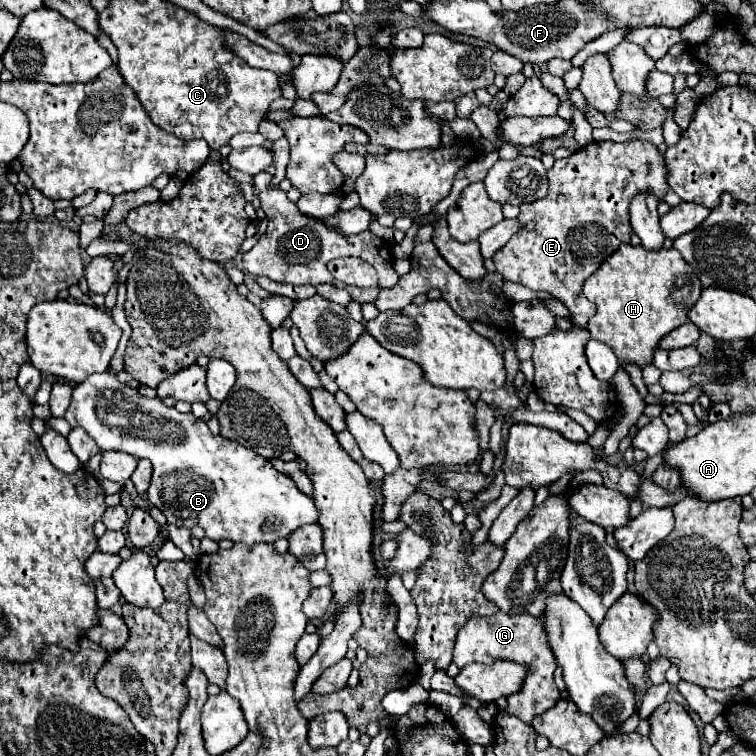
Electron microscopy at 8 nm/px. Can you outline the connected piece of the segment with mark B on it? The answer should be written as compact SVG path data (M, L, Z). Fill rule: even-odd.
M113 372L91 374L85 382L77 384L73 390L73 400L65 412L65 420L71 428L81 426L101 450L127 452L135 458L147 458L153 464L153 478L147 490L149 502L157 506L169 524L193 528L201 526L207 538L219 542L223 538L231 542L245 542L253 546L255 542L275 542L281 536L289 536L293 530L319 520L319 512L313 498L303 494L295 482L271 468L271 462L239 446L223 436L213 436L207 424L193 414L181 414L171 406L165 406L159 398L145 398L135 388L129 388L117 380Z

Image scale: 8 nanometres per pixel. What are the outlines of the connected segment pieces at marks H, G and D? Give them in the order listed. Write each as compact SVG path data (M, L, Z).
M621 244L611 254L611 258L607 258L599 266L599 270L595 270L595 274L591 274L583 284L583 294L597 306L595 316L589 318L587 330L593 340L611 346L619 362L635 362L643 366L653 360L653 352L657 350L659 338L687 322L687 310L697 302L701 288L701 280L697 278L693 268L683 260L679 250L647 250L643 246Z
M501 610L493 616L469 618L459 628L455 650L453 650L453 662L461 668L471 662L493 664L497 660L511 660L511 662L527 666L527 676L525 676L519 692L507 696L509 714L531 724L535 716L543 714L545 710L555 706L555 702L559 702L561 694L553 682L553 672L557 668L557 662L555 662L555 656L547 642L541 618L535 618L527 612L525 614L505 614Z
M265 188L259 198L261 198L261 208L265 210L265 214L269 216L271 222L269 222L267 234L249 252L243 254L243 268L251 276L267 276L275 282L289 282L289 284L311 284L311 286L319 286L323 282L331 284L333 278L327 270L327 262L333 258L341 258L341 256L359 256L361 260L369 262L377 270L379 286L377 288L345 286L349 290L349 294L353 296L353 300L357 300L361 304L375 302L377 290L391 288L397 284L399 276L393 270L391 250L373 232L365 230L355 236L339 234L337 230L327 228L321 220L303 216L297 210L297 206L287 198L287 194L281 192L279 188Z

